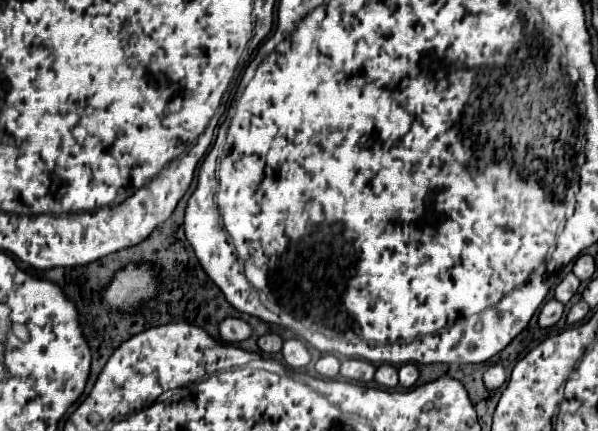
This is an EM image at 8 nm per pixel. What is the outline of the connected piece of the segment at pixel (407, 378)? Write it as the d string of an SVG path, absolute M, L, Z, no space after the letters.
M406 363L406 365L402 365L398 375L400 375L400 385L402 385L402 387L412 387L412 385L418 381L418 377L420 377L416 363Z

